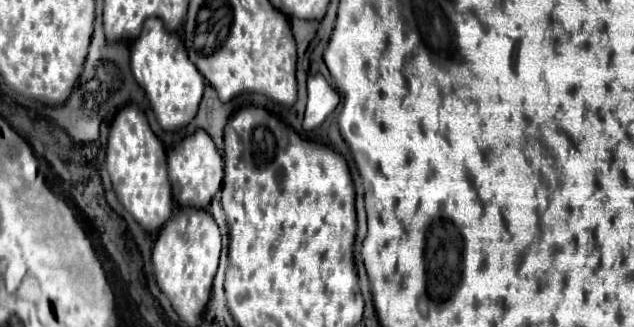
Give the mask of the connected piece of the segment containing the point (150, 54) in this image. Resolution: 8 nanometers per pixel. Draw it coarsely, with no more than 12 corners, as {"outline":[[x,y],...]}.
{"outline":[[156,16],[130,68],[158,124],[182,128],[206,84],[180,36]]}

